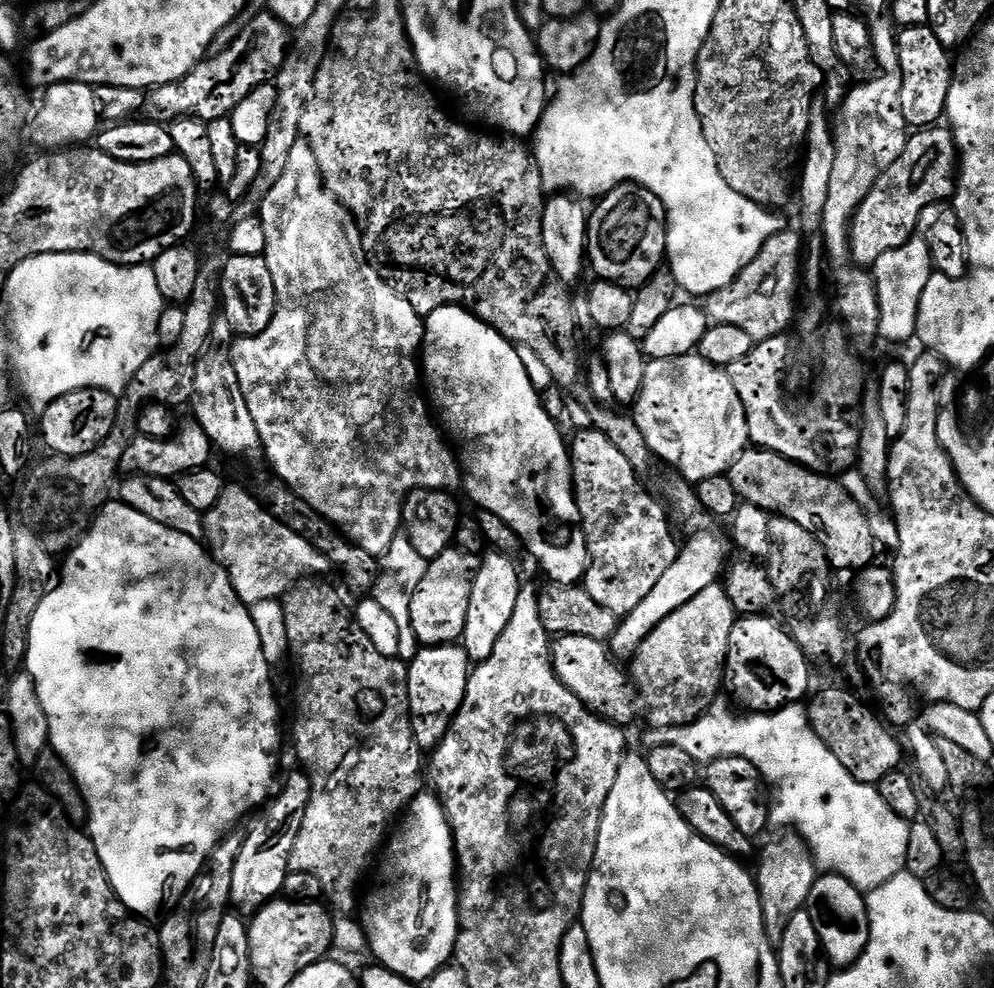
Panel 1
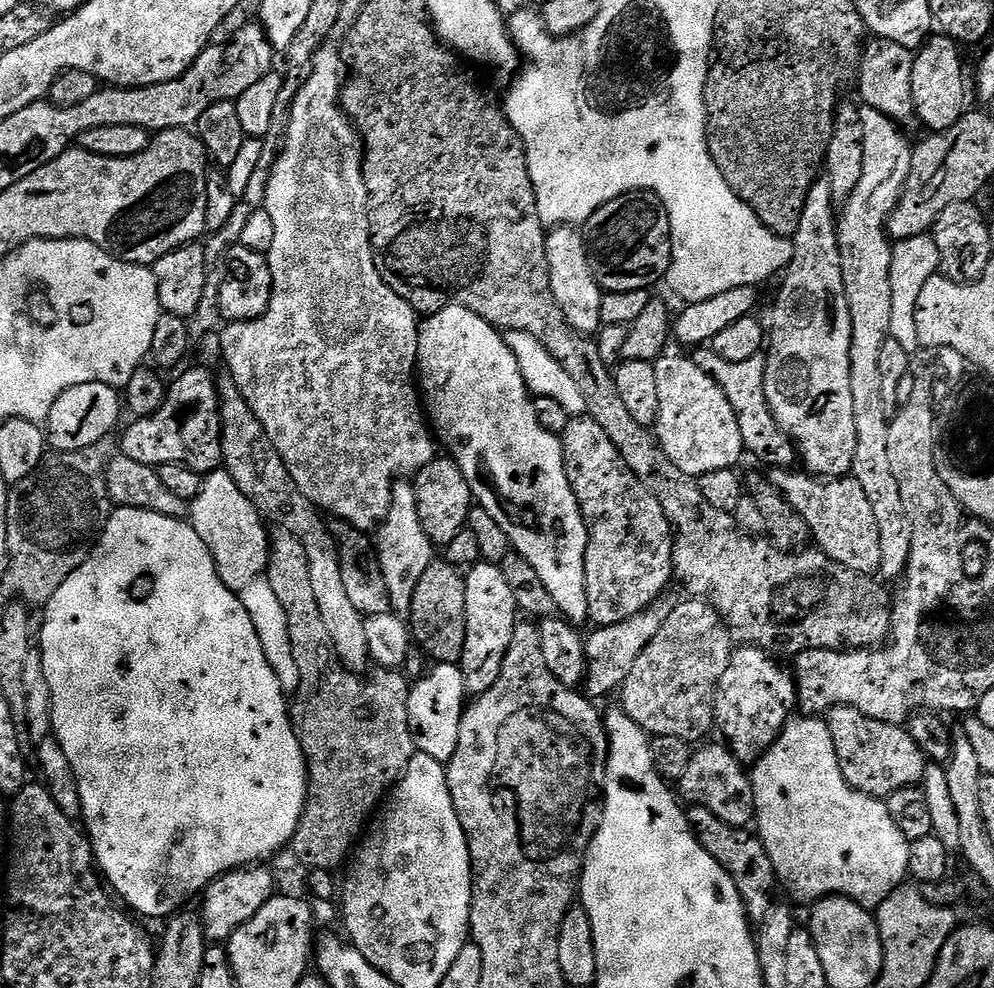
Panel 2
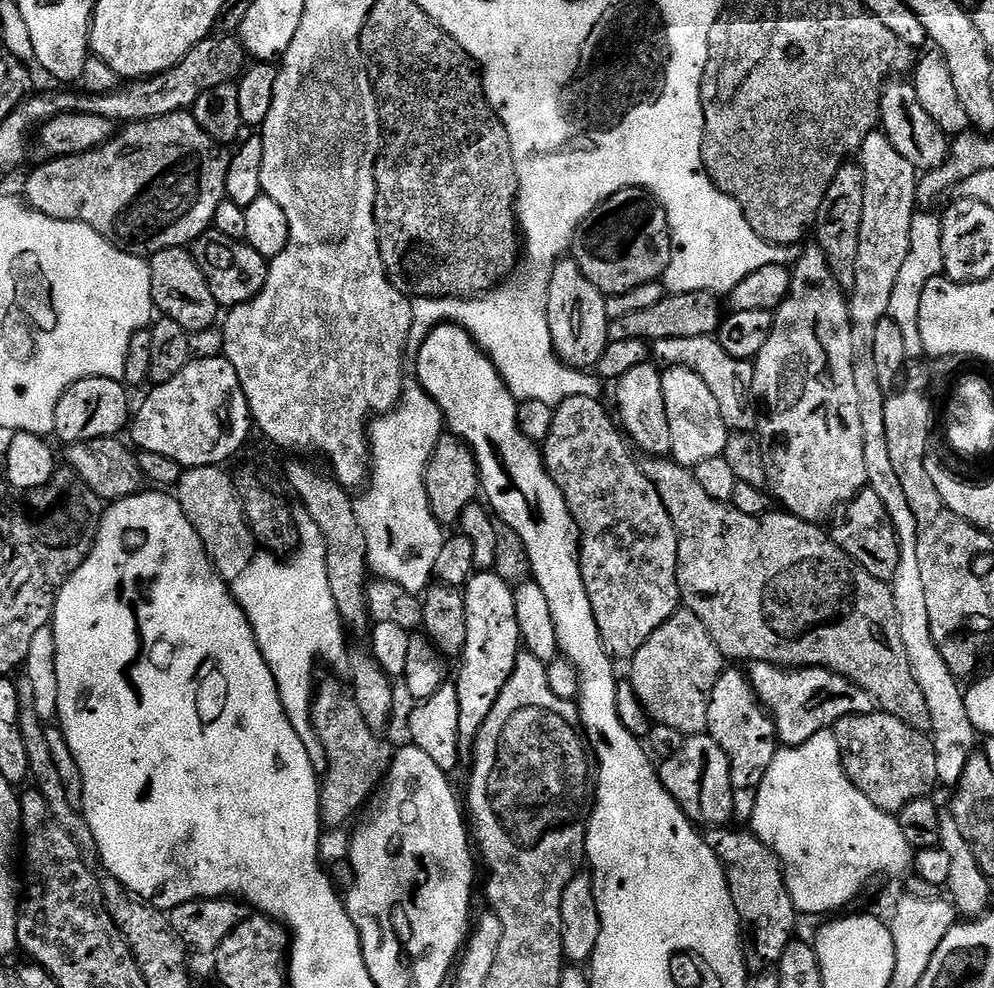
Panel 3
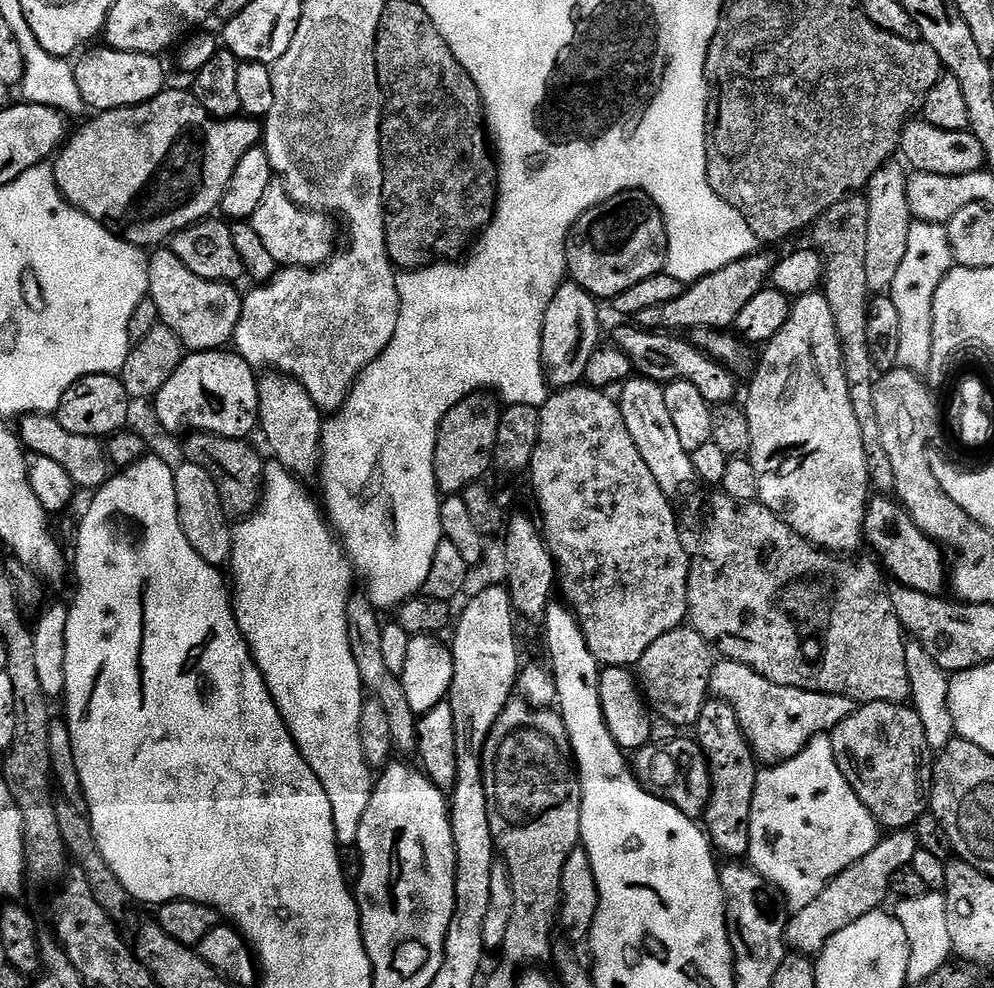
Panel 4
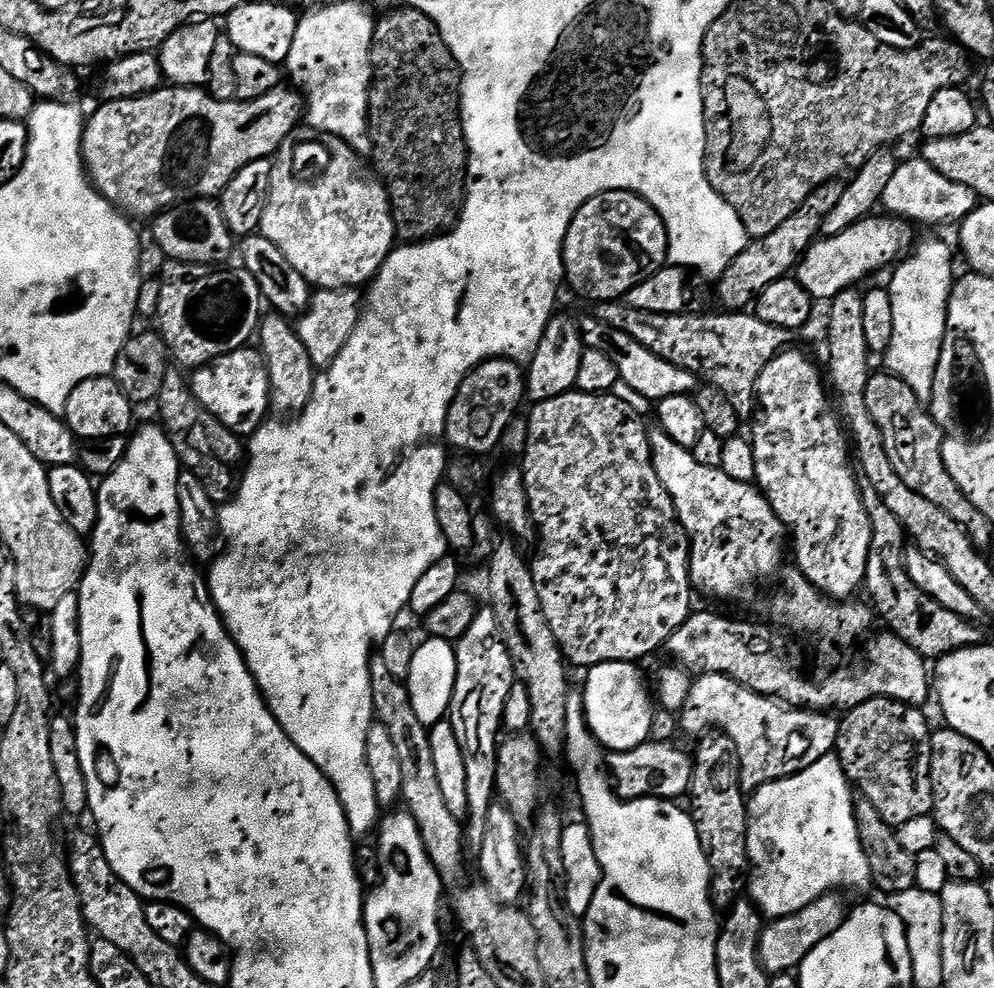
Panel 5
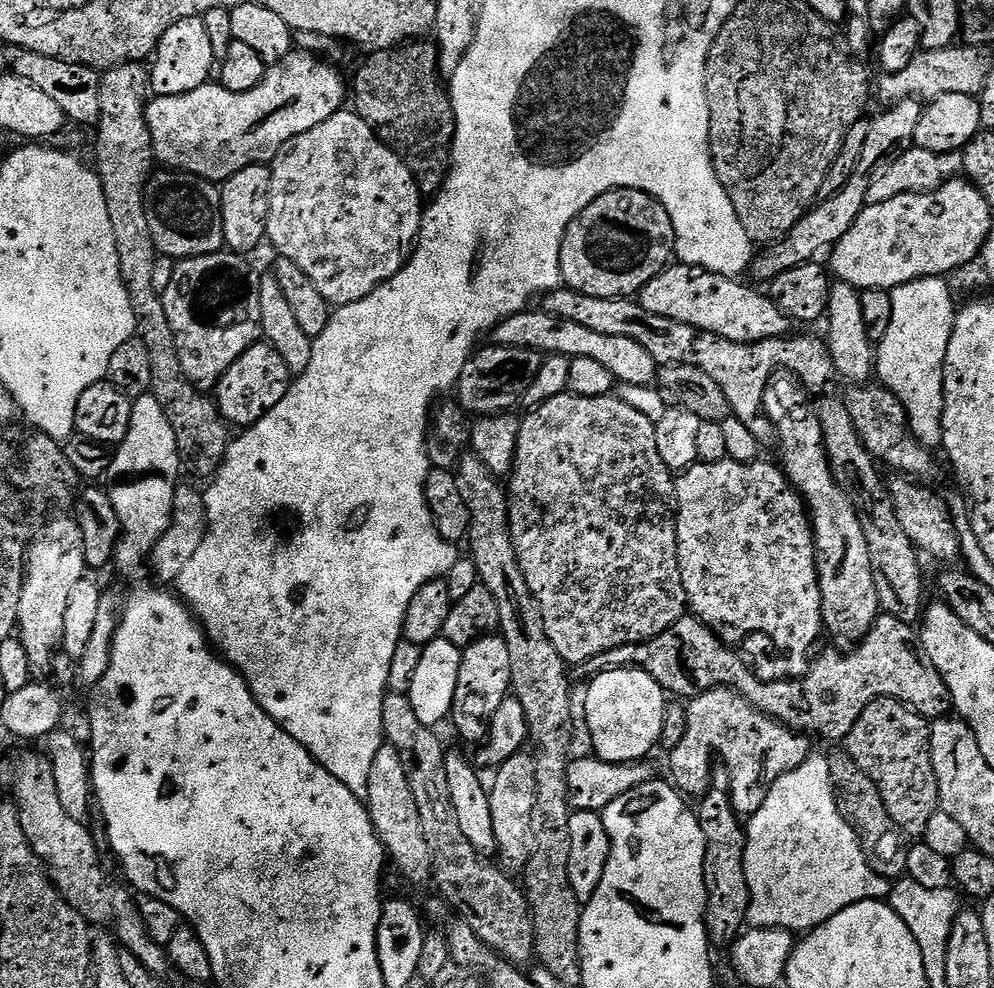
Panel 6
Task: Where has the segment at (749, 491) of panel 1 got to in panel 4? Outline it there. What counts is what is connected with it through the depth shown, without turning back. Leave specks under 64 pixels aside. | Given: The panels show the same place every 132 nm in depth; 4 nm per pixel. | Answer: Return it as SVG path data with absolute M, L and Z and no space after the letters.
M884 494L869 499L868 513L864 516L863 543L872 547L871 555L891 579L892 576L896 579L897 585L913 588L928 596L940 596L946 588L946 564L937 545L922 530L918 530L903 504L888 499L892 498Z

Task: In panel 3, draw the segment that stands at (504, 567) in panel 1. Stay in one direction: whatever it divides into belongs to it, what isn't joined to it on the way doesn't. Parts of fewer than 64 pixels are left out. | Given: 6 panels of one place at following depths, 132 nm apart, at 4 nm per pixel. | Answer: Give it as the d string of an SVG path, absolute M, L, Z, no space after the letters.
M480 570L473 575L463 589L466 602L466 646L459 661L460 677L454 680L458 690L458 734L461 749L468 750L475 745L482 722L490 718L498 694L512 677L516 660L522 651L518 630L518 618L514 614L514 588L507 584L495 571Z

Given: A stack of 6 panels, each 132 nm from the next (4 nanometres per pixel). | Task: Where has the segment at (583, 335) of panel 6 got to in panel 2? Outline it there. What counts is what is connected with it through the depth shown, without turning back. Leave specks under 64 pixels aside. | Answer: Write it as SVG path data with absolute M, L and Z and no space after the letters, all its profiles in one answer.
M710 346L697 347L693 352L696 353L691 353L690 358L694 362L694 366L698 366L698 370L706 370L706 374L710 374L710 378L714 378L714 382L718 382L722 394L726 394L726 398L738 418L738 430L742 430L745 453L749 457L752 455L754 459L768 464L769 469L791 469L798 460L796 445L780 429L766 402L764 375L768 361L767 355L761 354L749 358L746 362L726 362L726 358L718 358L718 354L714 354L714 350Z

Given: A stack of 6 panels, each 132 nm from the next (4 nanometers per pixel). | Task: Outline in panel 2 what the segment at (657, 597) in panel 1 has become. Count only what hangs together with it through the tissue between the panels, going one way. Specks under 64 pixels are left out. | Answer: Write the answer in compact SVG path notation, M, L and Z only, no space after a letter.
M665 594L659 600L655 600L645 612L634 614L634 618L626 618L626 622L618 622L614 626L606 626L596 630L592 637L587 637L584 645L584 663L586 671L582 681L582 688L593 701L600 702L603 696L615 693L626 682L626 674L638 662L638 654L650 646L650 638L662 630L662 622L670 618L670 614L676 608L677 597Z

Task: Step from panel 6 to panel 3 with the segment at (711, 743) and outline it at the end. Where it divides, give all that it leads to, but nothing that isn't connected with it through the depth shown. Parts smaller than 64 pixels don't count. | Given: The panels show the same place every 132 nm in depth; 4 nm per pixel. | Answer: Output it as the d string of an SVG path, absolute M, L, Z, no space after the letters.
M757 660L747 665L746 675L776 724L779 743L789 748L797 748L802 742L814 738L814 734L829 731L842 718L865 716L874 710L874 702L866 690L828 668L785 670Z

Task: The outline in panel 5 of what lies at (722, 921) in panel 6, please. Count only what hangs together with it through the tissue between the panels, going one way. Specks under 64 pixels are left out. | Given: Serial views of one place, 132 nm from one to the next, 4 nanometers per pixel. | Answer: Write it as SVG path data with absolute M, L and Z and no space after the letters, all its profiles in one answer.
M710 731L695 741L694 763L692 766L692 785L688 787L688 796L692 800L690 815L698 830L706 862L712 871L712 902L717 909L727 910L745 895L750 884L750 865L748 863L748 800L740 787L740 759L736 747L725 732Z

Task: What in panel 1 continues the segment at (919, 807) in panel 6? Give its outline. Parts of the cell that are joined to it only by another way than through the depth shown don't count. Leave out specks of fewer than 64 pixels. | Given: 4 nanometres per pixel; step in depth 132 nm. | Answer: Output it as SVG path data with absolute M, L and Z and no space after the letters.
M828 688L814 696L811 697L812 705L806 708L808 722L855 780L876 786L886 774L901 767L900 744L892 733L895 731L877 713L876 717L854 693L844 688Z

